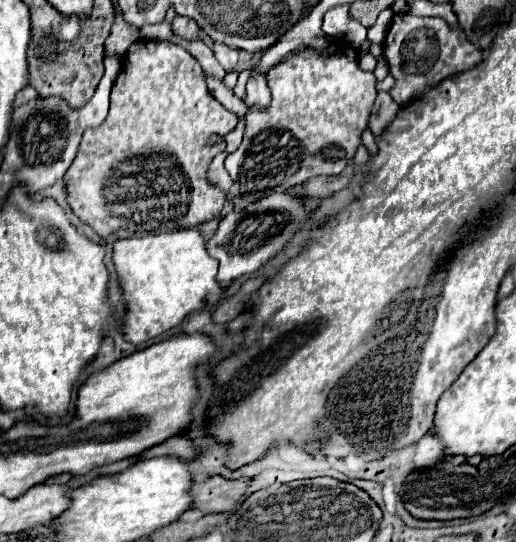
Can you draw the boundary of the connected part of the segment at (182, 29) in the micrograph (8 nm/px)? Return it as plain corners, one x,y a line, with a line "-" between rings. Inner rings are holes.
174,16
172,18
172,32
176,36
182,36
182,38
188,38
188,40
198,40
198,34
200,34
200,28
194,20
186,18
186,16

